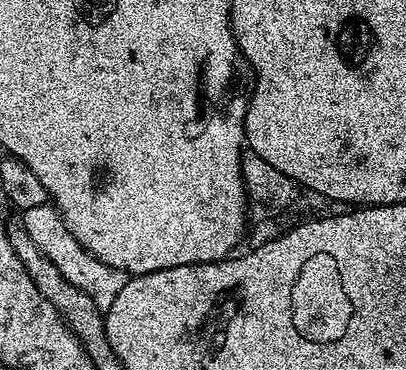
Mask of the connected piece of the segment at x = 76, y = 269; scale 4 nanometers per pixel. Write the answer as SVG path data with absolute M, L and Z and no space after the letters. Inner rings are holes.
M43 203L34 209L26 209L22 213L22 226L26 229L30 241L34 241L34 245L40 250L40 253L53 263L58 269L58 273L62 273L62 277L66 281L70 281L70 285L82 289L82 293L86 293L90 297L90 301L99 311L108 312L110 305L114 305L114 297L118 297L118 293L122 293L122 285L128 283L130 276L124 271L119 271L98 261L98 257L94 257L88 252L76 240L74 233L70 233L70 229L66 229L55 206Z

